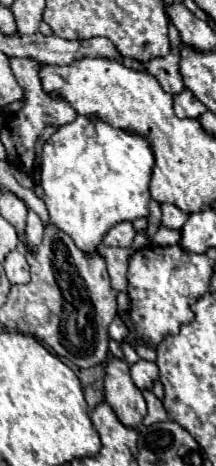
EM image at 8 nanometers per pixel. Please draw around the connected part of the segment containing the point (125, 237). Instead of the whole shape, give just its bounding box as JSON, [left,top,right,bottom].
[102,221,136,247]

